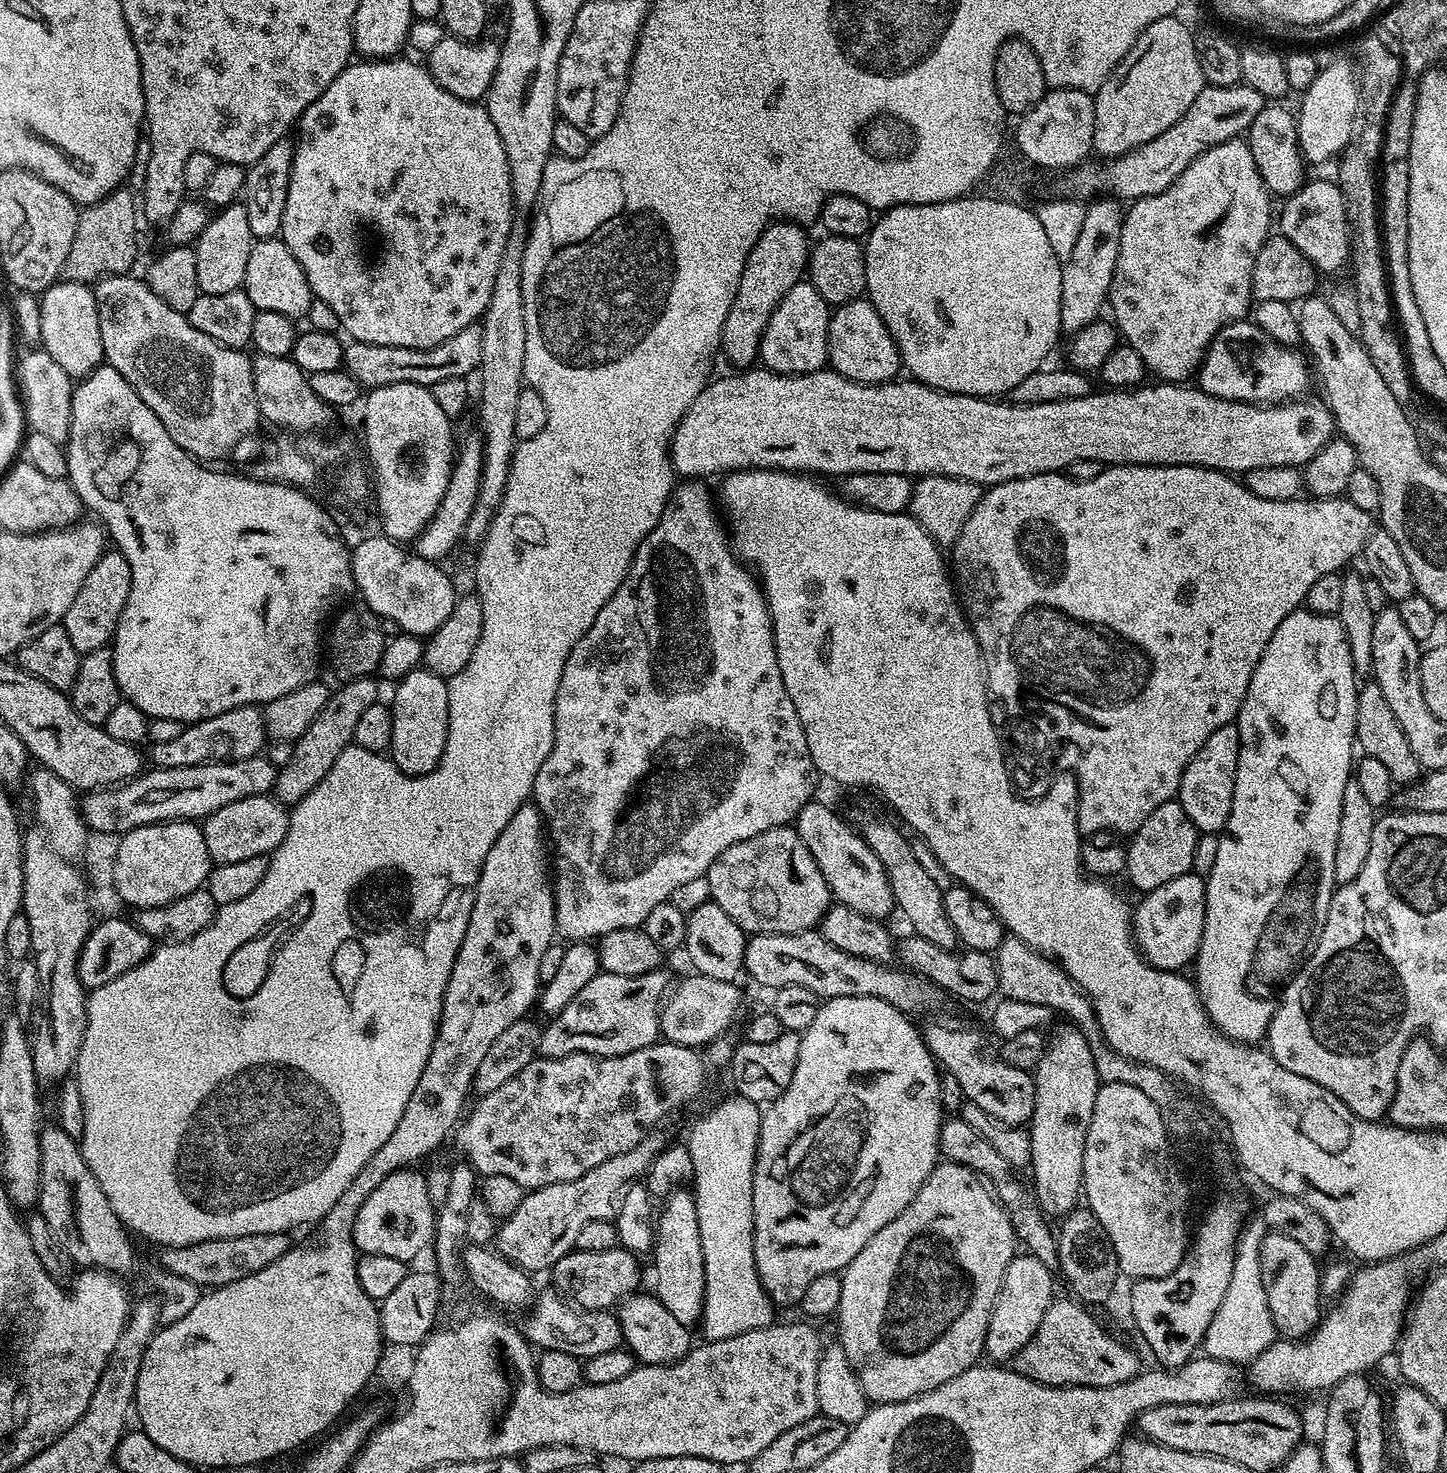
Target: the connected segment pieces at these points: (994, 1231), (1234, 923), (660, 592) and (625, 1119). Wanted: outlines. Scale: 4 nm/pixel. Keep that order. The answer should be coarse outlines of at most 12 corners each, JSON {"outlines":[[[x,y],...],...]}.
{"outlines":[[[937,1163],[840,1276],[873,1405],[984,1356],[1008,1209]],[[1291,612],[1235,721],[1194,961],[1223,1036],[1267,1037],[1322,938],[1358,677]],[[673,491],[531,799],[592,942],[814,769],[757,577]],[[697,1049],[540,1056],[456,1148],[525,1190],[634,1150],[708,1084]]]}

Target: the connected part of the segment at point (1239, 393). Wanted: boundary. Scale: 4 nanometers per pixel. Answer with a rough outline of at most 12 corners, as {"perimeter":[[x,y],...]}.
{"perimeter":[[1247,319],[1200,363],[1214,398],[1271,406],[1307,393],[1310,364]]}

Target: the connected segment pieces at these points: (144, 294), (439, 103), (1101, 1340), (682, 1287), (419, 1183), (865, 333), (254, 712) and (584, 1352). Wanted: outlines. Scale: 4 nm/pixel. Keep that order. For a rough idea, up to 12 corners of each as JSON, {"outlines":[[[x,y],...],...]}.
{"outlines":[[[136,274],[94,284],[106,363],[216,462],[262,424],[247,351]],[[349,63],[280,236],[352,340],[477,323],[514,223],[483,103]],[[1053,1299],[1015,1371],[1051,1388],[1137,1375],[1083,1303]],[[695,1195],[663,1197],[654,1220],[654,1295],[684,1325],[704,1315]],[[425,1173],[387,1176],[354,1218],[360,1254],[405,1262],[431,1245]],[[866,298],[828,317],[831,371],[859,384],[901,375],[900,351]],[[254,704],[197,720],[146,752],[155,767],[229,764],[261,755]],[[555,1290],[527,1309],[522,1331],[540,1350],[581,1361],[621,1347],[611,1311],[578,1308]]]}

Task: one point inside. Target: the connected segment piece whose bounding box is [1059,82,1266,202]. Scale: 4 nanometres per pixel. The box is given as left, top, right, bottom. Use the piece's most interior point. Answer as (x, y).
(1220, 113)

